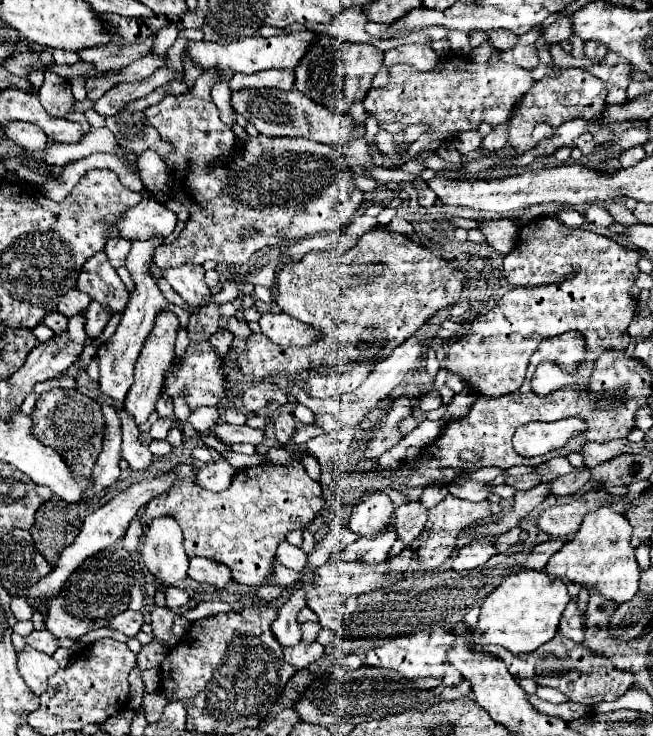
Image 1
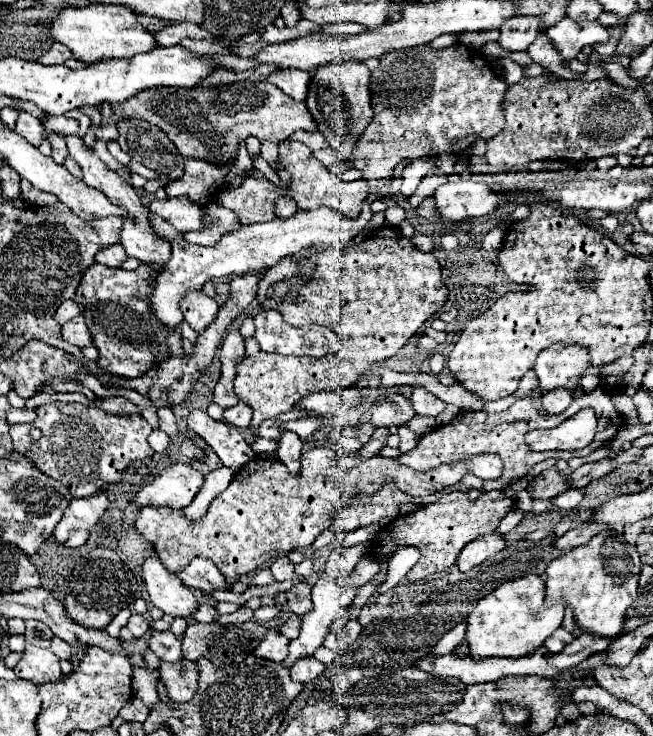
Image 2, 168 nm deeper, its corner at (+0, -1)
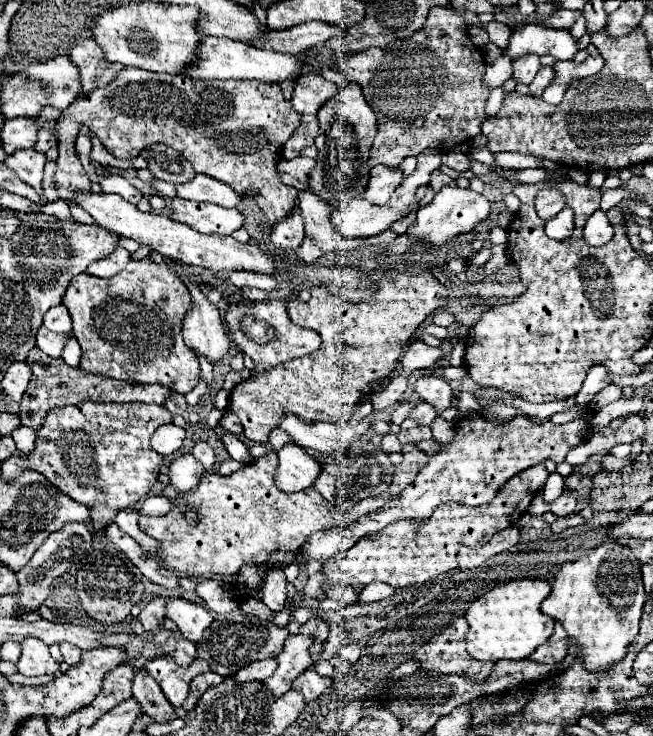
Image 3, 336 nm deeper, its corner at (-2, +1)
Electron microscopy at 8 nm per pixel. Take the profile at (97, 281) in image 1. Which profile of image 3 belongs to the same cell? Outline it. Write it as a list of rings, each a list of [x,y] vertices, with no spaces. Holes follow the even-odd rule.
[[[150,259],[130,261],[126,269],[108,279],[80,273],[66,287],[62,305],[72,315],[72,333],[82,347],[80,367],[88,373],[128,383],[160,383],[184,395],[200,381],[198,357],[192,355],[192,349],[188,349],[182,339],[182,321],[190,311],[190,293],[186,285],[168,271],[166,265],[158,265]]]

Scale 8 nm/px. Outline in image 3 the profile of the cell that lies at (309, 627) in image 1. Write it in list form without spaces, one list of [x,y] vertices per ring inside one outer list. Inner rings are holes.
[[[294,635],[294,637],[286,639],[286,645],[278,657],[278,667],[276,667],[274,675],[262,681],[264,687],[270,693],[274,693],[274,697],[284,695],[290,689],[292,681],[300,673],[304,673],[304,669],[308,669],[312,665],[312,657],[308,651],[310,645],[312,645],[312,639],[304,637],[304,635]]]

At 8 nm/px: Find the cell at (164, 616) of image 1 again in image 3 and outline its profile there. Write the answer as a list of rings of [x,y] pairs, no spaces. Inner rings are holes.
[[[162,657],[162,659],[148,661],[146,669],[156,679],[156,683],[162,687],[162,693],[172,703],[172,707],[182,707],[182,703],[188,697],[190,681],[196,675],[210,671],[210,665],[200,659],[200,661],[196,661],[196,665],[190,665],[188,669],[180,669],[180,667],[172,665],[172,661],[164,661],[164,657]]]

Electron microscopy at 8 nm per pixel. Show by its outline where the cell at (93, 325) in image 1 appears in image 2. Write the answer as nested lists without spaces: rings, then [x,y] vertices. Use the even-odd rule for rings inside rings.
[[[78,315],[72,321],[68,321],[66,325],[62,325],[62,335],[72,345],[78,345],[78,347],[92,345],[92,335],[88,331],[88,325],[84,321],[84,315]]]

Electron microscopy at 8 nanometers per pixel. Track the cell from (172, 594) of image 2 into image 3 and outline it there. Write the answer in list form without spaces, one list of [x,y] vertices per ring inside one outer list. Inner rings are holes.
[[[168,597],[166,617],[172,619],[178,625],[180,633],[192,643],[198,643],[202,633],[212,625],[212,615],[208,615],[204,607],[176,597]]]

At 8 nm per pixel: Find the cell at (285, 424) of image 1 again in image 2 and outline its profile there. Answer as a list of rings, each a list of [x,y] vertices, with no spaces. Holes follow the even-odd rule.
[[[284,431],[278,439],[278,459],[288,467],[290,473],[300,471],[300,453],[302,453],[302,439],[294,431]]]

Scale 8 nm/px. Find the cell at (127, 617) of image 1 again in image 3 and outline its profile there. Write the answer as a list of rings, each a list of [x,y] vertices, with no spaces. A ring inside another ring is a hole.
[[[156,597],[152,599],[138,615],[138,621],[144,625],[146,631],[154,631],[162,625],[162,621],[166,619],[166,601],[164,597]]]

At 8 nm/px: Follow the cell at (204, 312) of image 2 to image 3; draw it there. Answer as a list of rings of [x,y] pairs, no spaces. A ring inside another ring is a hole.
[[[196,285],[190,287],[190,295],[192,311],[182,325],[184,343],[196,355],[206,357],[214,365],[228,353],[230,339],[226,335],[218,307],[212,305]]]

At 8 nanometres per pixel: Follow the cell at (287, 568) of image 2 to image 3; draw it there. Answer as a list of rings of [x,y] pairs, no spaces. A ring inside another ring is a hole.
[[[282,571],[268,573],[262,587],[262,603],[274,611],[282,611],[286,605],[286,577]]]

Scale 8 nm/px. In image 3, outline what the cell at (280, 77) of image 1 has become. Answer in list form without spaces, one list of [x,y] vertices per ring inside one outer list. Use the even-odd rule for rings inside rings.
[[[314,73],[304,81],[304,85],[296,85],[294,97],[292,97],[292,107],[298,113],[318,113],[318,109],[334,99],[338,93],[338,87],[330,81],[326,81],[320,73]]]

